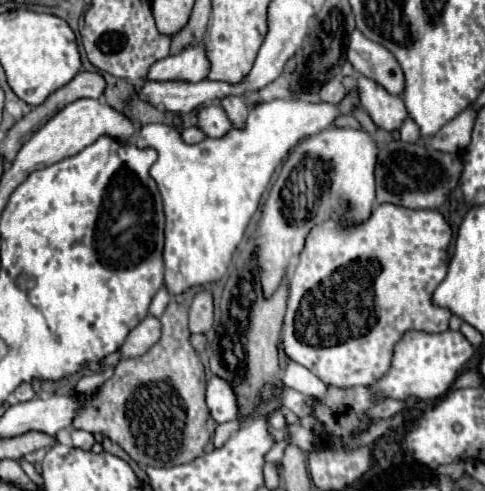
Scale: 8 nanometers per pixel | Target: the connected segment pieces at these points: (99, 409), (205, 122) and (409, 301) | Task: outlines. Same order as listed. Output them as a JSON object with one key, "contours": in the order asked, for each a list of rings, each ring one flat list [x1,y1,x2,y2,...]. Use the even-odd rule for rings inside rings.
{"contours":[[[171,300,161,316,161,324,161,340,143,356,121,360,113,376,77,412,73,428,111,438,137,464,169,468,201,456,211,434,205,426,209,418,205,406,205,372,189,342,187,308]],[[207,106,199,112,199,126,209,138,219,138,227,130,231,130,231,120,227,118,225,110,221,106]],[[379,204,367,222,347,228,347,230,339,228,337,220,327,220,321,226,315,226,311,230,311,234,307,236,305,250,301,252,299,264,295,266,295,270,289,278,289,300,287,300,287,312,283,318,283,350,285,350,287,358,309,368,315,376,319,376,323,382,333,384,333,386,369,386,369,384,381,380,381,376,385,376,385,372,389,372,389,368,391,368,393,348,401,340,401,336,405,336,411,330,429,332,429,334,441,334,441,332,449,330,451,312,445,308,437,308,431,302,431,292,441,284,441,280,447,274,449,242,451,242,451,228,437,210,409,210,409,208,401,208,401,206,393,206,393,204]]]}

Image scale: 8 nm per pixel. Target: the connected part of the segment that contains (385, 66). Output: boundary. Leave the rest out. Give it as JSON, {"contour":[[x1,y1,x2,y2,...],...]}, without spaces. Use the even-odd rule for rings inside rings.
{"contour":[[353,30,347,46,347,60,351,66,381,84,391,94,401,94,405,88,401,66,397,64,395,56,383,46,369,40,361,30]]}

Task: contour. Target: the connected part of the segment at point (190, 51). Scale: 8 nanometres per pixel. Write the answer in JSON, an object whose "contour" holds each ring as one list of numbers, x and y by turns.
{"contour":[[189,44,179,54,167,56,151,66,149,80,205,80,209,74,209,58,205,56,205,44]]}

